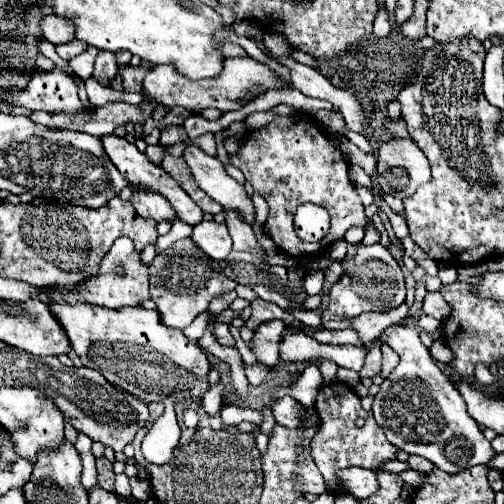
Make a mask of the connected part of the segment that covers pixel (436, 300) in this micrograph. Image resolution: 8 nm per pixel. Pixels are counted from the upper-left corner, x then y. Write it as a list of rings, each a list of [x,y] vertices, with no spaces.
[[[427,293],[424,298],[422,311],[439,321],[444,321],[449,317],[451,307],[440,293]]]

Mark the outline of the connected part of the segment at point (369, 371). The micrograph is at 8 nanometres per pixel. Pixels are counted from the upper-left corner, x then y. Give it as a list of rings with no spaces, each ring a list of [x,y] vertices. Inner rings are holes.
[[[375,343],[371,347],[371,351],[367,353],[367,365],[363,367],[363,371],[359,372],[360,378],[371,378],[373,375],[379,375],[379,369],[381,369],[381,351],[379,351],[379,345]]]

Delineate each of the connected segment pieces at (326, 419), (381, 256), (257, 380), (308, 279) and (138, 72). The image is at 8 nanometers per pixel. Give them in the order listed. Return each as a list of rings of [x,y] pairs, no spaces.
[[[323,385],[323,389],[317,395],[315,411],[319,415],[319,433],[311,443],[311,455],[315,459],[315,465],[323,473],[329,491],[341,489],[341,485],[335,479],[335,473],[345,467],[357,465],[375,469],[385,461],[395,459],[397,447],[393,447],[385,439],[385,431],[381,431],[381,427],[375,423],[371,411],[361,409],[359,397],[347,385]]]
[[[381,243],[361,245],[353,259],[343,259],[343,275],[329,291],[329,305],[323,311],[325,321],[353,319],[365,311],[389,311],[405,301],[405,279],[399,263]]]
[[[261,363],[243,365],[243,369],[245,369],[245,375],[247,375],[247,379],[249,379],[251,385],[261,385],[263,379],[267,377],[267,373],[271,371],[271,367],[265,367],[265,365],[261,365]]]
[[[314,271],[306,273],[304,276],[304,287],[309,296],[313,296],[321,291],[324,283],[324,272]]]
[[[119,65],[117,77],[123,81],[125,91],[139,91],[143,93],[143,79],[147,75],[147,67],[133,67],[133,65]]]

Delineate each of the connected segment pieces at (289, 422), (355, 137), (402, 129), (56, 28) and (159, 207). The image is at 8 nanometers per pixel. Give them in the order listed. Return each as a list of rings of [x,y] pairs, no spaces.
[[[291,397],[277,399],[271,409],[273,409],[275,421],[279,425],[285,425],[285,427],[293,429],[293,427],[299,427],[305,421],[305,409]]]
[[[345,128],[343,135],[352,143],[357,145],[357,147],[359,147],[362,151],[365,151],[365,153],[372,154],[373,149],[369,141],[363,135],[350,131],[347,128]]]
[[[399,117],[399,119],[395,119],[395,121],[393,121],[393,119],[387,119],[385,127],[387,127],[387,133],[389,133],[391,137],[397,137],[397,139],[409,139],[407,125],[405,125],[403,117]]]
[[[45,15],[41,19],[41,33],[47,41],[51,41],[53,45],[59,45],[75,39],[75,25],[69,19],[63,19],[57,15]]]
[[[133,191],[131,197],[131,205],[135,207],[135,211],[141,217],[151,217],[155,221],[163,221],[163,219],[175,219],[175,211],[171,209],[169,201],[163,199],[163,195],[159,193],[143,193],[143,191]]]

